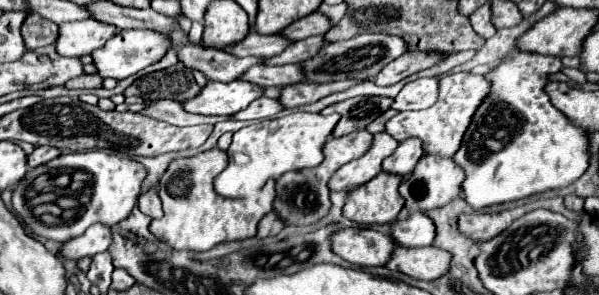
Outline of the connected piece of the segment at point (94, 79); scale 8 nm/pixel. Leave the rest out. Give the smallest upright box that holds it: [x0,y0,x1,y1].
[65,74,103,88]

